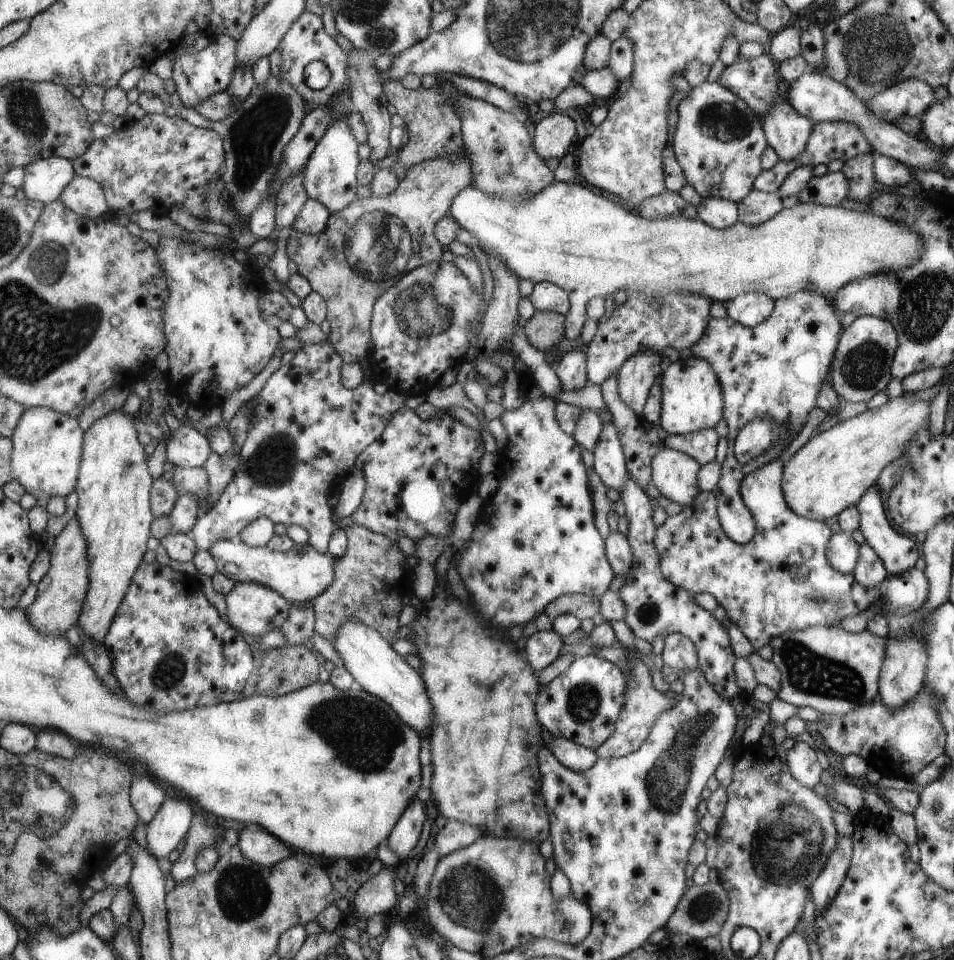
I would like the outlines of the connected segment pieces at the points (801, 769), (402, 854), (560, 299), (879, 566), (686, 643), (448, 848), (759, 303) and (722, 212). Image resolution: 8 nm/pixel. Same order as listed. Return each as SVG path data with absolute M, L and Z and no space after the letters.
M803 741L794 742L783 751L786 766L792 777L810 789L819 782L822 771L815 754L814 749Z
M414 797L412 803L405 807L403 814L397 819L392 832L387 839L389 850L397 855L397 858L404 859L409 851L417 844L421 824L426 818L423 808L419 806L417 797Z
M547 281L535 283L527 298L537 311L549 311L564 315L570 307L567 292Z
M858 544L856 563L852 575L865 589L875 588L888 575L884 563L877 553L867 544Z
M679 633L664 636L664 645L661 651L663 664L673 670L667 671L666 677L675 677L679 673L698 666L696 648L689 637Z
M456 820L446 821L435 835L432 848L435 849L440 859L454 850L465 848L481 834L480 829L476 826L457 822Z
M758 292L741 293L735 299L724 302L726 315L745 327L755 327L772 314L775 301Z
M701 197L696 218L716 229L729 228L737 221L736 203L719 197Z

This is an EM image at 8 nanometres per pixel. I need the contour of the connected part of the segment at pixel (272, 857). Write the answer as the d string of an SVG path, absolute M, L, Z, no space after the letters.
M245 826L238 834L236 845L251 862L268 867L277 861L296 854L295 850L282 843L263 829Z

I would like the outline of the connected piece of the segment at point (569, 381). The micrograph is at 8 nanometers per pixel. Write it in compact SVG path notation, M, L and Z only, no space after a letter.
M568 351L552 367L560 380L561 390L573 391L585 386L585 358L581 352Z

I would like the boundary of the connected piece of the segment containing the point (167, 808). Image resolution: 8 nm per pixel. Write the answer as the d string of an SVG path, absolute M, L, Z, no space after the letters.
M183 796L176 798L167 797L153 818L145 824L147 848L155 859L167 857L179 840L186 836L189 828L193 815L189 801Z

